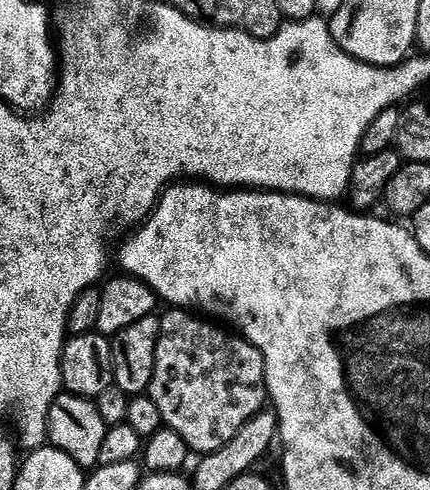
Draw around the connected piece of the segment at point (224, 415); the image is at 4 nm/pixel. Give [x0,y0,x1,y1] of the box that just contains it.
[147,307,269,454]

